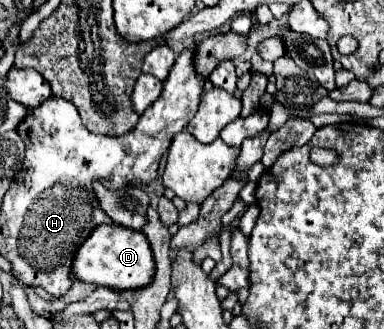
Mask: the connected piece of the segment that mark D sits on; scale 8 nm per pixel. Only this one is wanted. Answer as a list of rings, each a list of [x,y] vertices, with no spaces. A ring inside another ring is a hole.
[[[115,224],[97,226],[97,230],[91,232],[75,254],[73,274],[77,280],[91,282],[95,286],[109,286],[113,290],[141,290],[149,286],[155,276],[155,260],[149,240],[143,232],[119,228]]]

